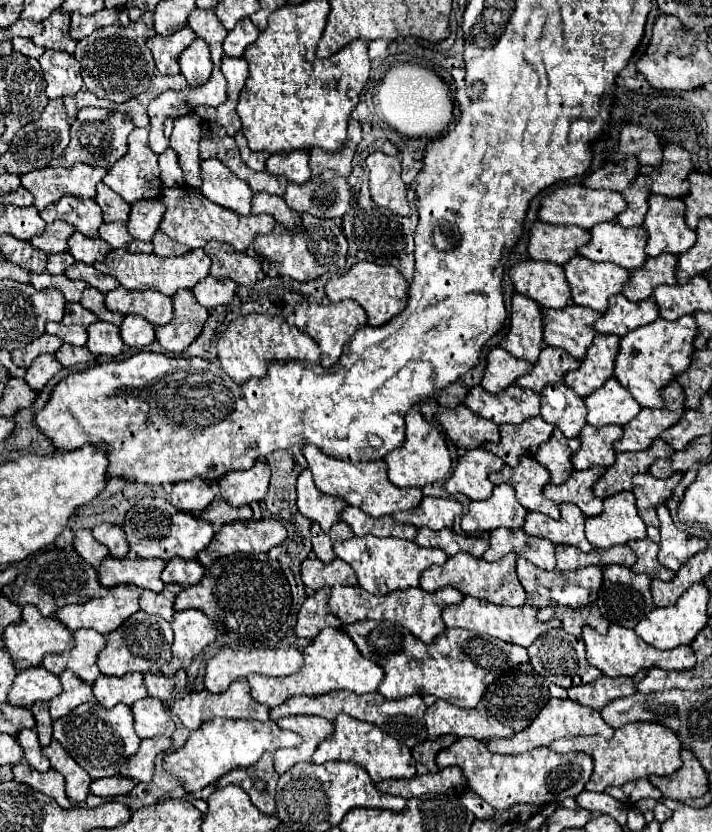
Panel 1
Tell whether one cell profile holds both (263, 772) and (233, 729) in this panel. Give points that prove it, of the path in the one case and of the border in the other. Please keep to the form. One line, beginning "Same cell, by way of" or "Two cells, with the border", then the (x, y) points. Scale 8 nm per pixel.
Two cells, with the border (220, 779), (225, 777), (225, 774), (228, 774), (231, 770), (249, 769), (251, 766), (256, 766), (257, 762), (260, 762), (266, 753), (274, 753)

